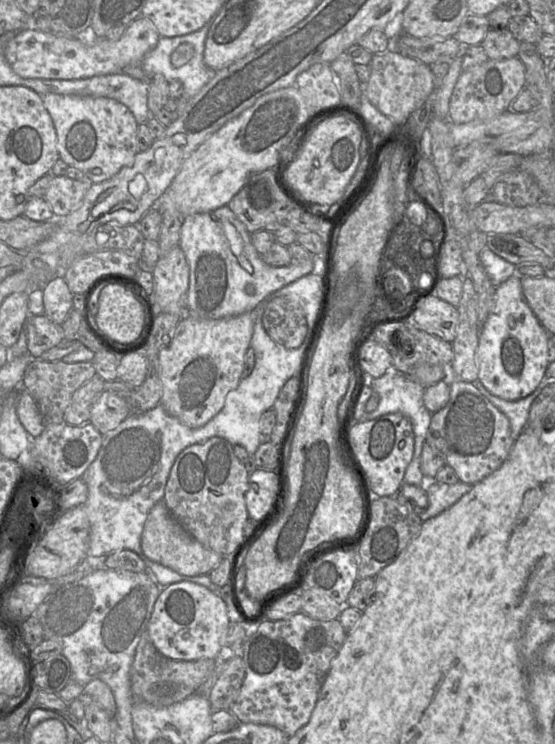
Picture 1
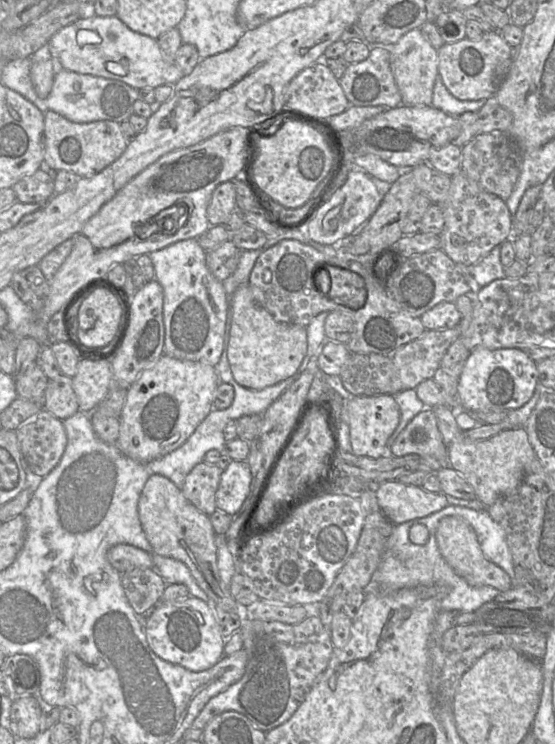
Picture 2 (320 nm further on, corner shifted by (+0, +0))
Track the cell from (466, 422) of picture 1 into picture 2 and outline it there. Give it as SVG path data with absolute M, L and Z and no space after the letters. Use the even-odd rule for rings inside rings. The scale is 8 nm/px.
M431 408L422 410L407 424L391 445L389 453L397 457L408 454L429 456L444 467L450 467L448 451Z

